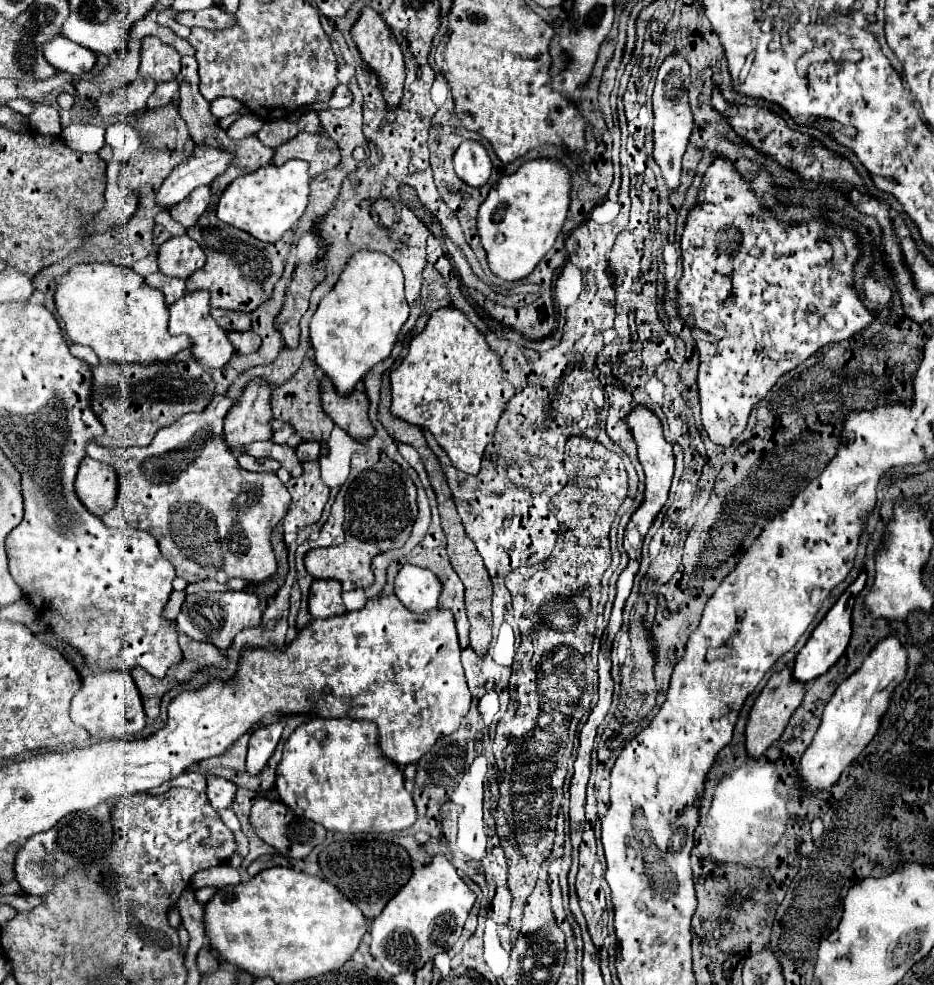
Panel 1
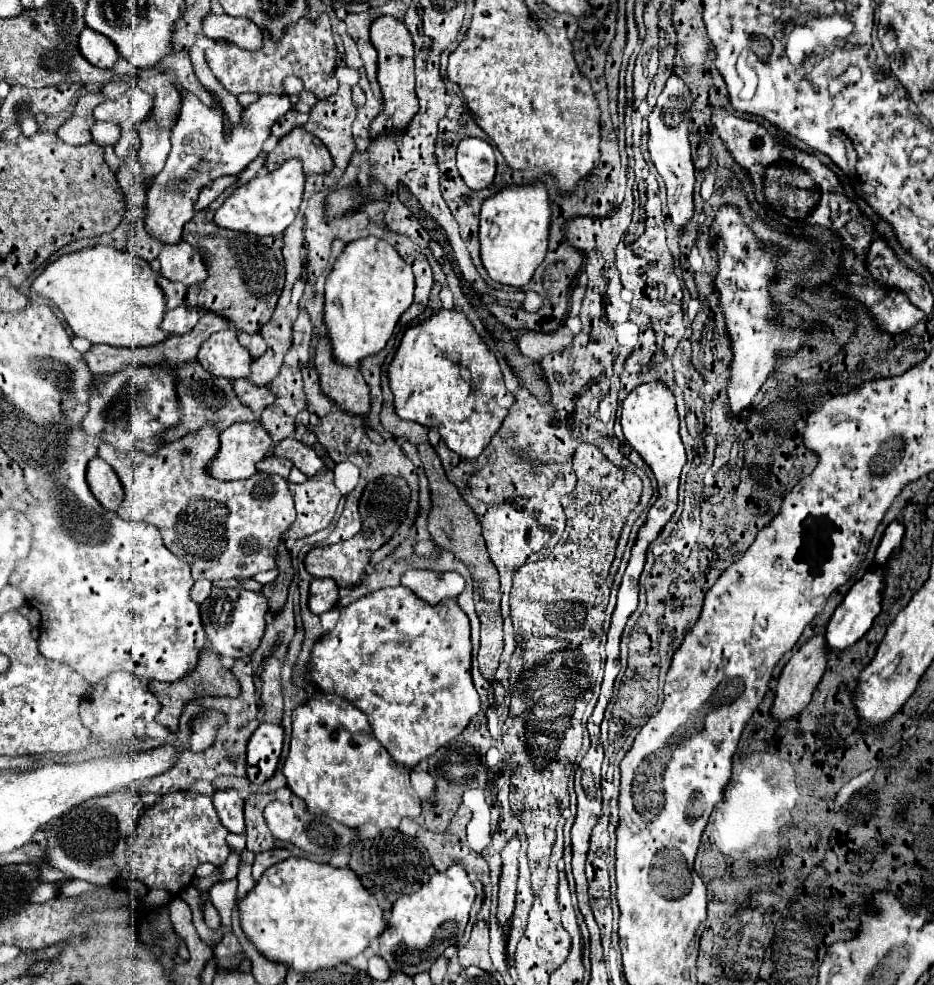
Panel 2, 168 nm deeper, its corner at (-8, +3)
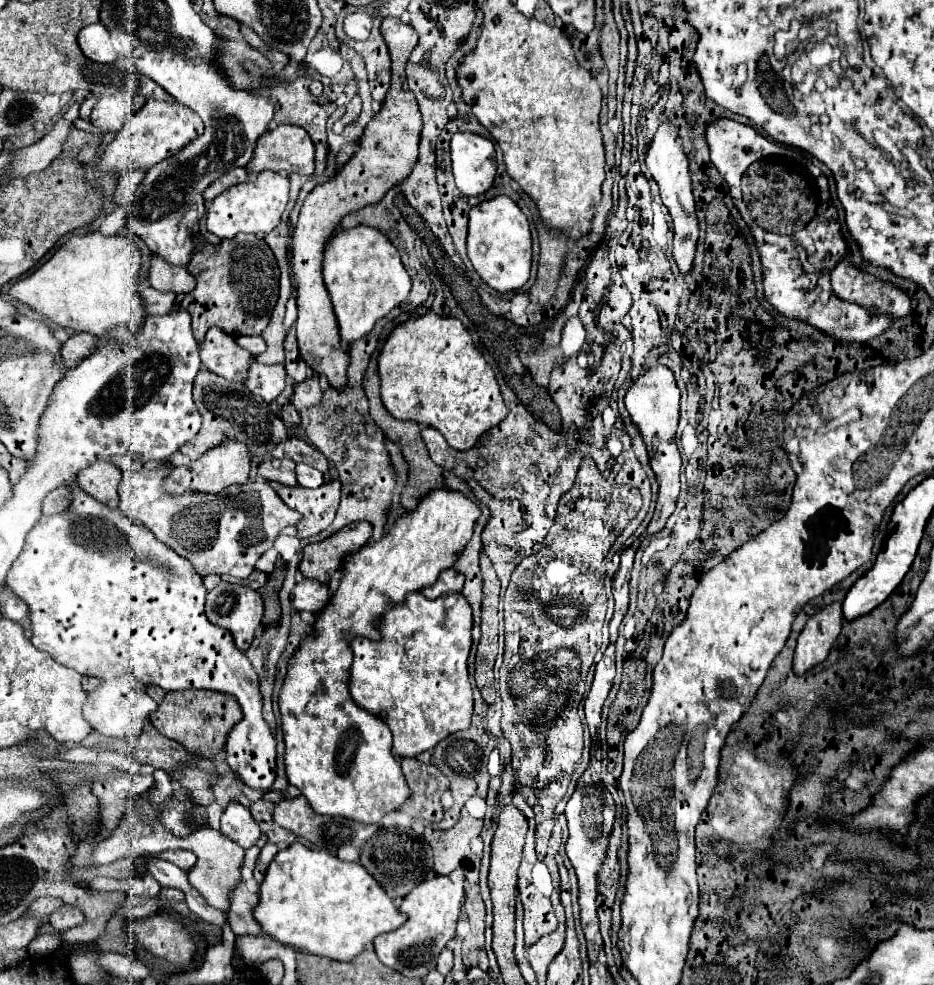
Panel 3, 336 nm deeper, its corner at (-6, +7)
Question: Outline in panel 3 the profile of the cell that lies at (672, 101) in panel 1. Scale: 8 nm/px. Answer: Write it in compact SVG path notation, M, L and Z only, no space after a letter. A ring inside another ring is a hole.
M663 114L661 126L651 142L651 148L647 152L647 166L653 174L653 178L659 184L661 190L661 200L667 206L673 226L675 226L675 238L673 238L673 260L681 272L681 276L691 274L693 270L693 260L695 260L695 246L699 238L699 228L697 228L697 216L695 216L695 198L693 198L693 186L691 186L691 176L689 176L689 162L687 156L683 154L681 144L677 144L677 128L669 122L669 118Z

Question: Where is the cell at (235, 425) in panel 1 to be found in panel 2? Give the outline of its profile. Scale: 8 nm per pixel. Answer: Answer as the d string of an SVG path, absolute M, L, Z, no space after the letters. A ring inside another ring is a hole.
M231 424L219 434L221 450L211 464L211 474L219 480L241 480L255 474L255 464L267 454L271 436L259 424Z

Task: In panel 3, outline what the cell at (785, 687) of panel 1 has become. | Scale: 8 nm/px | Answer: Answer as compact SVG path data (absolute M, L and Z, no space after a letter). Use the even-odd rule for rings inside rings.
M833 602L817 610L805 624L803 632L797 638L797 650L793 658L795 674L803 674L815 664L823 662L837 640L843 624L841 602Z

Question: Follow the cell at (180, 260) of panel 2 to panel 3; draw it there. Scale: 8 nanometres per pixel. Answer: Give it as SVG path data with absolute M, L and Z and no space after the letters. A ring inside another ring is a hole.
M153 258L149 276L151 288L159 292L173 292L173 294L187 294L195 288L195 278L187 272L187 268L177 268L167 264L165 260Z

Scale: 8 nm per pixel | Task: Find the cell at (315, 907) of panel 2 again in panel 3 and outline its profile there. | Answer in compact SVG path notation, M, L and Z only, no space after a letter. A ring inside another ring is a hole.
M295 842L279 850L269 864L255 918L263 932L295 950L331 960L353 960L375 936L405 924L407 914L399 912L393 900L361 864L345 862L329 852L311 850Z

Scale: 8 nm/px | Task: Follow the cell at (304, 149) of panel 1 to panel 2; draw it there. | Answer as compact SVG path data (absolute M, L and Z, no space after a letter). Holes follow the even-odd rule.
M295 128L283 136L277 148L267 154L265 168L275 170L291 158L303 162L305 174L323 174L333 170L333 156L329 156L325 144L321 144L321 140L317 140L311 132L305 132L305 128Z

